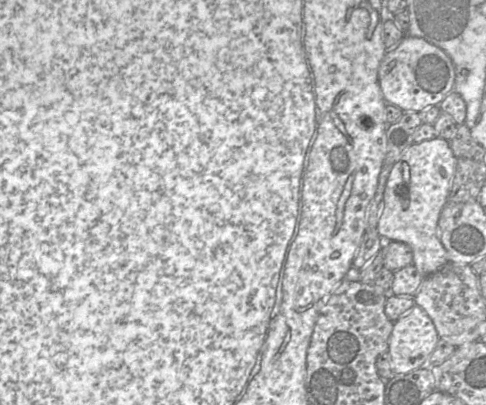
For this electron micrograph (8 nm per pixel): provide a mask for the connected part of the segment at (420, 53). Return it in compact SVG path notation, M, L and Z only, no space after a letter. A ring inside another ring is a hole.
M404 35L400 42L387 49L378 67L378 83L387 104L403 112L420 112L440 102L454 90L455 69L450 57L422 38Z

